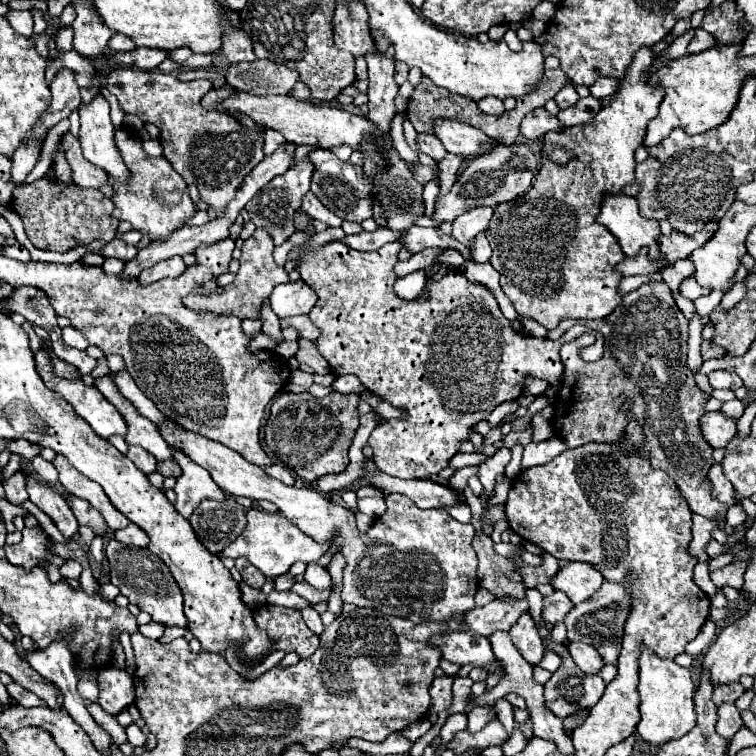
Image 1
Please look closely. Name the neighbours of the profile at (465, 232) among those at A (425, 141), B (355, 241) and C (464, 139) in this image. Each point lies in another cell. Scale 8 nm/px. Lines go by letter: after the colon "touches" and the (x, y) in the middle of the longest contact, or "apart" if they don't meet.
A: apart
B: apart
C: apart

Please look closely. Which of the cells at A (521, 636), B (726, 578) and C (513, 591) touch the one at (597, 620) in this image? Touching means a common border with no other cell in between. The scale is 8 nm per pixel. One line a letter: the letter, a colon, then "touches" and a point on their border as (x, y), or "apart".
A: apart
B: apart
C: apart

